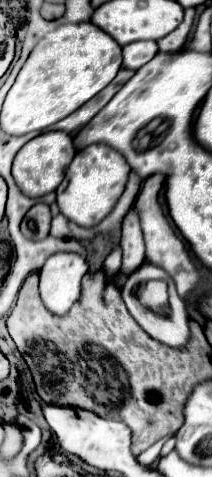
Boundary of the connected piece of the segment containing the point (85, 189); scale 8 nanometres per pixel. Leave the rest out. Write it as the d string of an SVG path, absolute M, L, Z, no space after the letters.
M91 144L77 152L69 164L63 182L57 188L57 206L61 214L79 226L97 226L121 198L131 168L125 156L107 144Z

